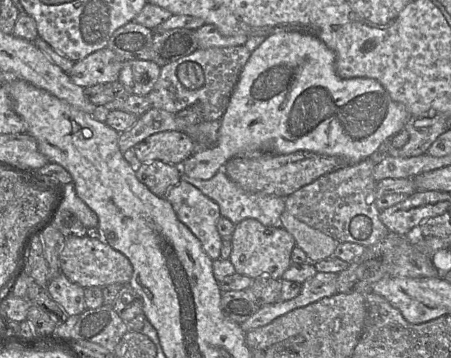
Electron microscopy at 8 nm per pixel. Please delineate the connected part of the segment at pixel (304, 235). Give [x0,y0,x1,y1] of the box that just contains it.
[280,210,338,263]

